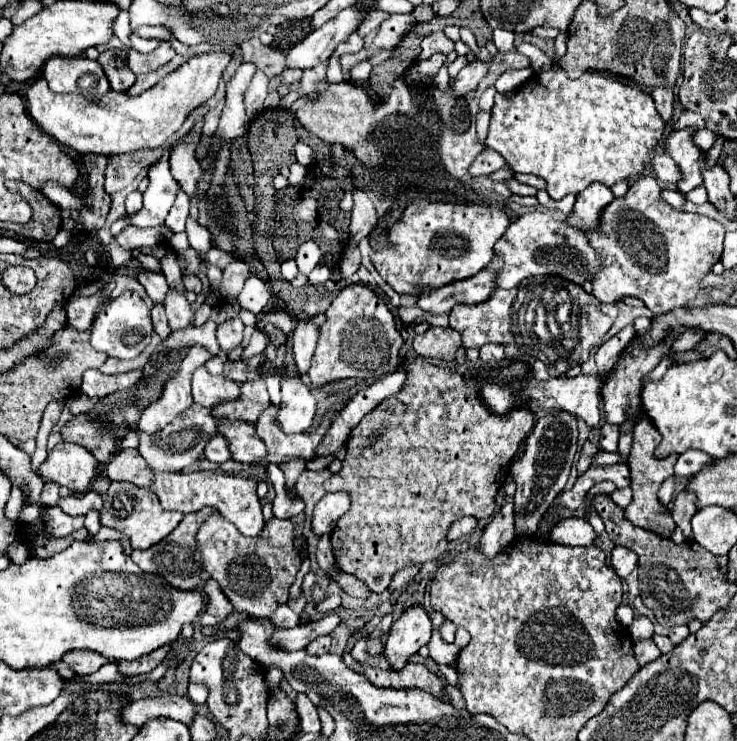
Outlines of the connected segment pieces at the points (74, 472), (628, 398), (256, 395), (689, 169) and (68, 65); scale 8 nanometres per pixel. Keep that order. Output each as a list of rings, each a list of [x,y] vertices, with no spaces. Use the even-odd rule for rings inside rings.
[[[60,442],[40,464],[38,476],[44,482],[56,482],[60,486],[68,486],[74,492],[84,492],[94,478],[96,464],[98,460],[86,448]]]
[[[670,334],[670,338],[666,338],[666,342],[662,342],[662,346],[650,346],[650,350],[646,350],[646,346],[642,346],[642,350],[634,350],[634,358],[622,358],[622,354],[620,354],[620,358],[616,362],[618,370],[612,370],[608,374],[608,380],[602,388],[603,417],[608,424],[622,424],[624,420],[628,420],[630,416],[634,416],[638,412],[642,378],[658,366],[658,362],[662,360],[664,354],[668,354],[668,350],[676,338],[680,338],[680,334]]]
[[[244,382],[240,384],[240,398],[234,402],[220,402],[212,406],[216,418],[230,418],[230,420],[244,420],[248,424],[256,424],[262,410],[270,406],[270,396],[266,382]]]
[[[684,128],[684,130],[676,130],[672,132],[666,140],[664,140],[664,152],[674,158],[674,162],[680,168],[680,182],[676,184],[678,192],[688,194],[690,190],[698,188],[702,184],[700,178],[700,168],[698,168],[698,160],[700,160],[700,148],[694,146],[692,142],[692,134],[696,132],[696,128]]]
[[[86,56],[76,58],[50,58],[42,76],[56,94],[82,94],[84,98],[102,98],[112,88],[98,60]]]

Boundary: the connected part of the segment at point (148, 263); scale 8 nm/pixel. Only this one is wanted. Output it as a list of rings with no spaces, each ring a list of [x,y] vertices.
[[[136,250],[136,254],[134,254],[134,256],[142,262],[142,266],[146,266],[146,270],[152,270],[152,272],[162,272],[160,262],[158,262],[154,256],[146,256],[146,254],[138,252],[138,250]]]

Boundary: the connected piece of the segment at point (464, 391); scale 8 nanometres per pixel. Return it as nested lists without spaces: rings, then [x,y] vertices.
[[[408,360],[406,362],[406,370],[408,370],[408,378],[404,382],[404,388],[398,392],[398,396],[390,396],[386,398],[380,406],[376,406],[370,414],[366,414],[360,424],[352,430],[350,438],[348,438],[348,444],[346,444],[346,458],[342,462],[342,470],[338,474],[332,474],[330,480],[324,482],[324,488],[326,492],[338,492],[338,490],[344,490],[350,494],[350,500],[352,500],[352,508],[348,510],[348,514],[344,514],[338,522],[338,526],[332,530],[332,550],[334,550],[334,556],[336,556],[336,562],[338,566],[348,572],[348,574],[354,574],[356,578],[364,580],[372,592],[384,592],[388,586],[390,586],[390,580],[392,576],[410,566],[410,564],[426,564],[426,562],[434,562],[438,558],[442,558],[446,554],[446,548],[448,548],[448,530],[450,526],[464,518],[464,516],[476,516],[476,518],[486,518],[490,514],[494,514],[496,506],[494,506],[494,498],[498,494],[498,490],[502,488],[506,476],[508,476],[508,466],[510,466],[510,460],[514,458],[514,454],[518,452],[520,448],[520,442],[526,438],[526,434],[530,434],[532,426],[534,426],[534,414],[530,410],[524,410],[524,408],[518,408],[518,410],[512,410],[510,414],[506,414],[506,418],[498,418],[494,414],[488,412],[486,406],[482,406],[482,400],[478,396],[478,382],[476,380],[470,380],[466,382],[462,374],[458,372],[452,372],[452,370],[444,370],[444,368],[438,368],[426,360]]]

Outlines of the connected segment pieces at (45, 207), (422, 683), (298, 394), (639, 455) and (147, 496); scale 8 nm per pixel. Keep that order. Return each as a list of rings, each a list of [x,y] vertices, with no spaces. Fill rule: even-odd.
[[[10,182],[8,188],[22,194],[30,202],[32,214],[34,214],[34,218],[26,226],[16,226],[16,234],[24,236],[24,238],[52,240],[58,234],[60,226],[62,226],[60,208],[56,204],[52,204],[40,190],[34,190],[26,184]]]
[[[350,652],[342,654],[344,662],[348,668],[354,668],[356,672],[364,674],[374,686],[380,688],[422,688],[426,692],[432,692],[438,698],[444,698],[448,702],[448,696],[444,692],[444,684],[436,674],[432,674],[426,666],[422,664],[412,664],[408,662],[402,670],[380,670],[374,666],[366,666],[350,656]]]
[[[300,374],[282,376],[282,406],[278,422],[286,434],[306,432],[316,416],[316,398]]]
[[[640,418],[640,420],[636,422],[636,426],[634,426],[632,452],[630,452],[630,456],[628,456],[628,468],[630,468],[630,476],[632,476],[630,488],[632,488],[632,492],[634,492],[634,498],[632,498],[630,506],[624,510],[624,514],[626,514],[626,518],[628,518],[632,524],[636,524],[636,526],[640,526],[640,528],[644,528],[644,530],[650,530],[650,532],[656,532],[656,534],[668,538],[668,536],[672,534],[672,530],[674,530],[676,524],[674,524],[672,516],[668,514],[668,510],[658,502],[656,492],[658,492],[660,484],[662,484],[666,478],[674,476],[674,464],[676,464],[678,454],[670,454],[668,458],[662,458],[662,460],[654,458],[654,448],[660,444],[660,440],[662,440],[662,438],[660,438],[660,434],[658,434],[658,428],[650,422],[650,418]]]
[[[112,482],[106,496],[104,496],[104,506],[100,510],[102,526],[120,530],[140,550],[150,548],[152,544],[166,538],[180,524],[182,516],[184,516],[182,512],[162,510],[160,502],[158,502],[158,496],[152,490],[142,490],[140,486],[134,486],[130,482]]]

